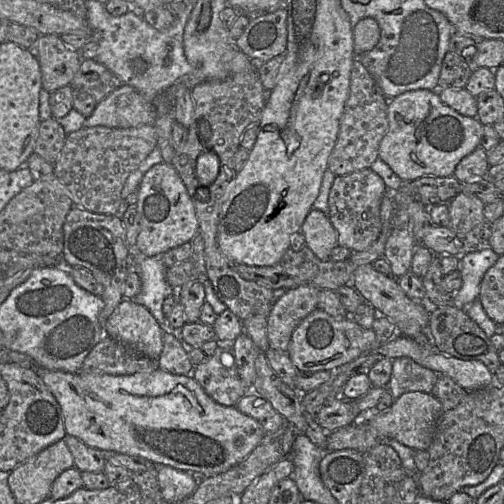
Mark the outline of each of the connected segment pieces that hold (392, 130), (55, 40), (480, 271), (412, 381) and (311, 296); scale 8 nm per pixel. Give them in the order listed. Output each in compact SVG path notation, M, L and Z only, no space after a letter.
M418 89L407 91L393 99L389 99L387 106L388 115L388 131L381 140L379 147L379 157L390 166L390 168L404 181L411 182L421 177L447 177L454 175L454 171L458 163L465 156L473 152L480 146L480 138L483 130L483 124L476 117L467 117L459 114L457 111L446 105L440 99L438 90L432 91L427 89Z
M55 34L39 35L33 47L33 53L39 62L42 88L49 93L69 85L78 71L82 60L78 51L68 47L61 40L60 36Z
M488 245L481 247L480 249L466 253L465 255L459 257L458 271L462 276L462 286L453 294L453 305L462 309L465 308L467 304L472 303L479 298L480 285L486 271L495 264L499 255L497 255Z
M399 357L392 360L392 373L387 388L393 401L408 392L432 393L438 376L436 372L411 358Z
M300 285L274 301L267 317L269 347L287 353L295 327L318 308L319 290L312 285Z

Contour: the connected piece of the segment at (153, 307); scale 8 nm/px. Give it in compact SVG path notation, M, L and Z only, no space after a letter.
M141 256L137 260L137 272L140 275L142 286L140 293L131 300L145 306L157 320L164 333L171 327L163 313L163 302L166 297L177 294L178 290L170 286L166 280L168 268L161 256Z

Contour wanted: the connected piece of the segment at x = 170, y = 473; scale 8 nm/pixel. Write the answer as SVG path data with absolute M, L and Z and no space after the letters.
M157 466L157 480L163 501L180 503L192 494L198 480L187 471Z

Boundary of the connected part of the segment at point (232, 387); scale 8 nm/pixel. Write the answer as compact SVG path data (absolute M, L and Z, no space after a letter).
M218 346L208 361L194 366L191 376L214 401L224 406L235 406L246 394L231 347Z

